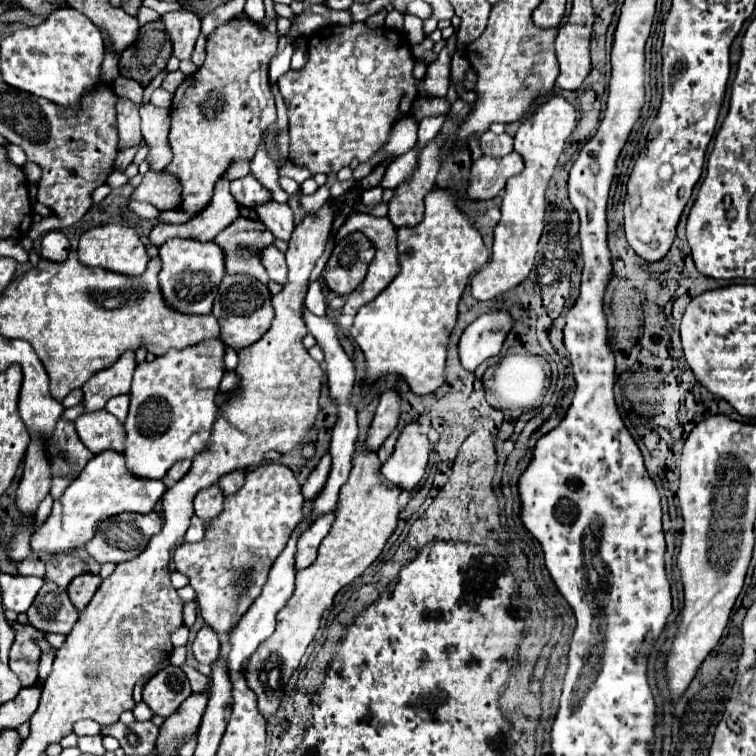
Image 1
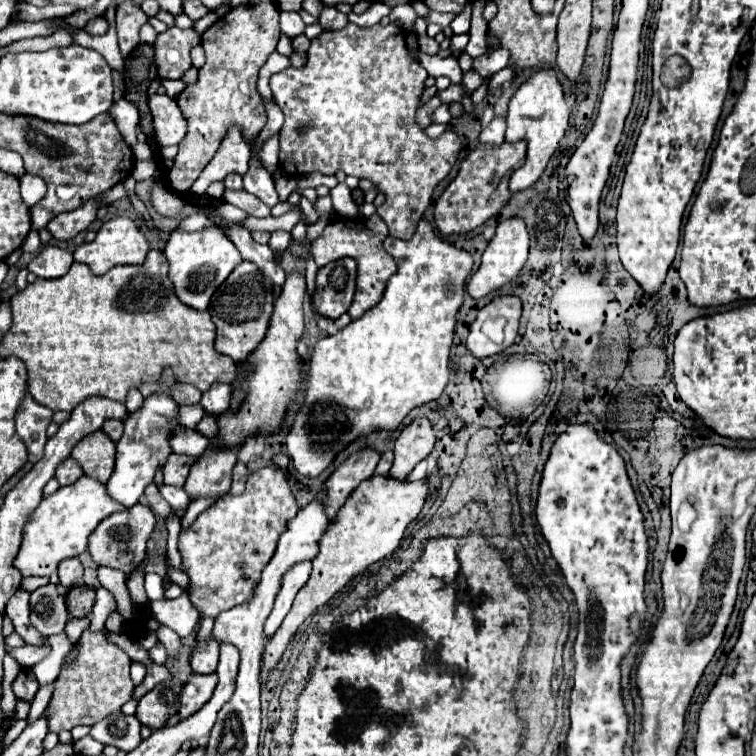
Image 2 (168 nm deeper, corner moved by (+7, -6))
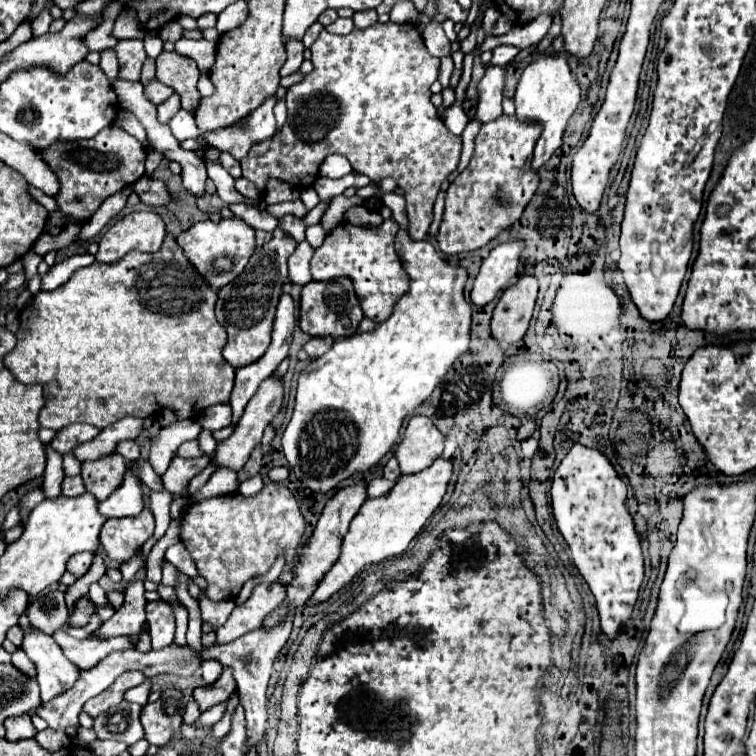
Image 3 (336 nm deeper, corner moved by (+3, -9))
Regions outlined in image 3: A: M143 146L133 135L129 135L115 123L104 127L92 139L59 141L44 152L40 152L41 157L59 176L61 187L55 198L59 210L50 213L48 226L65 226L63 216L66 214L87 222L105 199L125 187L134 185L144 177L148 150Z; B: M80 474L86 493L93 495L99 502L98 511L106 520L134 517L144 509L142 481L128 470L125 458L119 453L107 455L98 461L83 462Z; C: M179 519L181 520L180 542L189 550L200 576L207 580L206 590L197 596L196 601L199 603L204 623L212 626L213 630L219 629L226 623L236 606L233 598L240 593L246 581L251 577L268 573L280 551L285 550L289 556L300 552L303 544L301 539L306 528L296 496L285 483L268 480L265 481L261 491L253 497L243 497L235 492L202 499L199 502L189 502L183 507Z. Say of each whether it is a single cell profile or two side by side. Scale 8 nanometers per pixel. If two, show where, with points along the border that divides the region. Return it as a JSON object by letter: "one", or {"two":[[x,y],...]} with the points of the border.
{"A":"one","B":{"two":[[128,470],[119,486],[109,496],[99,502]]},"C":{"two":[[204,592],[214,601],[232,598]]}}

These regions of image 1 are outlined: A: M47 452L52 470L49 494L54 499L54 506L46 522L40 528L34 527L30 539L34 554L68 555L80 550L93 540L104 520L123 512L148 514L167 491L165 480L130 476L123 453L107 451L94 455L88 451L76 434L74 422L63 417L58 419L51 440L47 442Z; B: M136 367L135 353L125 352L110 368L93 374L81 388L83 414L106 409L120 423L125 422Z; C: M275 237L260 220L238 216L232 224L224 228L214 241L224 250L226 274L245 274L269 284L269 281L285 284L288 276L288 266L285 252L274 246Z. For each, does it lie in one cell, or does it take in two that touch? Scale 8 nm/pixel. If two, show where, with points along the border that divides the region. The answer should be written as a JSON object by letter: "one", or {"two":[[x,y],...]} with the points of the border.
{"A":{"two":[[95,455],[74,478],[54,499]]},"B":{"two":[[128,395],[123,393],[112,397],[105,404],[105,408]]},"C":{"two":[[272,243],[266,244],[259,251],[260,263],[269,280]]}}

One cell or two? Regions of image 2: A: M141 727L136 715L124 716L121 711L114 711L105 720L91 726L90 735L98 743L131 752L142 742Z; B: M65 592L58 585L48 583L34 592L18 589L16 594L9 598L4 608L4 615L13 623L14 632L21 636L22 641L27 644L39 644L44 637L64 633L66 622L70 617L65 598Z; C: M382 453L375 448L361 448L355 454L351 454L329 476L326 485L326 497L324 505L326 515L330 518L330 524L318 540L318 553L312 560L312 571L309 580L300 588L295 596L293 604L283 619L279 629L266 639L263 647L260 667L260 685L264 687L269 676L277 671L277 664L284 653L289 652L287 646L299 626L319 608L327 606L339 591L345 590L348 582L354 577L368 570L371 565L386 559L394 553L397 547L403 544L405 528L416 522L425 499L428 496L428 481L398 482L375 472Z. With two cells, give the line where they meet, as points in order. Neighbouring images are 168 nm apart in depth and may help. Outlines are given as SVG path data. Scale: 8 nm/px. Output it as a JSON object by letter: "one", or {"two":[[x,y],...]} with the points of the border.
{"A":"one","B":{"two":[[30,593],[29,620],[32,627],[43,637]]},"C":{"two":[[375,472],[364,479],[347,496],[347,499],[336,512],[332,521]]}}

